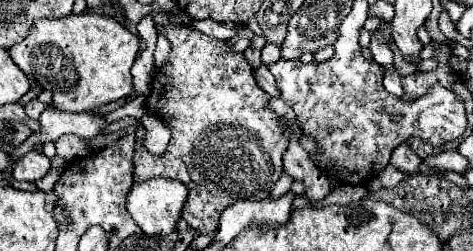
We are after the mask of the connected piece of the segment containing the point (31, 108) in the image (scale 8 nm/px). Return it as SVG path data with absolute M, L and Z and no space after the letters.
M37 98L35 100L31 100L29 104L25 104L25 112L27 112L27 116L29 118L33 118L33 120L39 120L39 116L41 116L41 112L47 108L47 104L43 104L43 102L39 102Z

